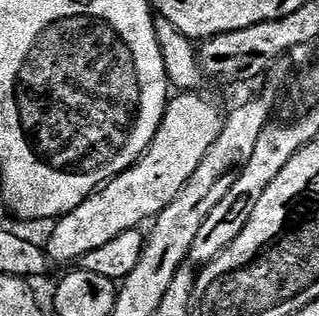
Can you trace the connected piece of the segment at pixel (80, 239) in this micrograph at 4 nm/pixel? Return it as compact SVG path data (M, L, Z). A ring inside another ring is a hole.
M199 92L176 93L168 101L157 136L153 136L147 151L128 170L112 178L52 225L55 227L51 230L51 239L45 242L47 257L52 263L78 263L81 256L93 252L93 248L109 244L109 240L121 236L121 232L140 229L146 218L156 219L185 188L209 148L221 135L225 119L224 111L219 111L201 95Z

